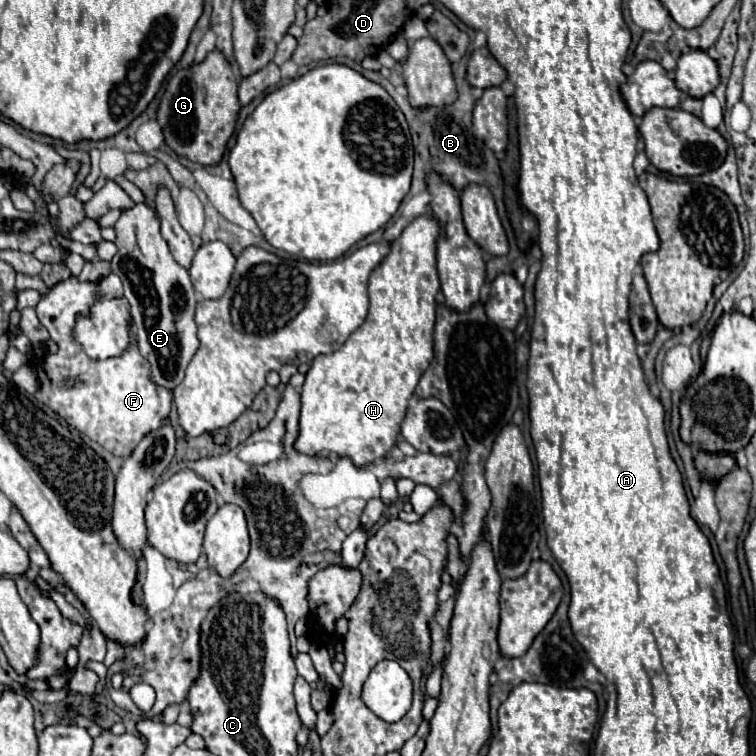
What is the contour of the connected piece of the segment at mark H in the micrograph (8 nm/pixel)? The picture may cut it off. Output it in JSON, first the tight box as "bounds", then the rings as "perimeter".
{"bounds":[293,215,441,467],"perimeter":[[[429,215],[417,217],[391,245],[389,255],[373,269],[369,277],[369,315],[365,323],[349,335],[349,339],[331,355],[313,359],[301,387],[301,417],[299,437],[293,443],[295,451],[305,455],[337,455],[347,457],[355,467],[367,467],[395,447],[401,421],[413,391],[433,359],[433,323],[435,299],[441,283],[437,279],[433,239],[437,239],[437,223]]]}

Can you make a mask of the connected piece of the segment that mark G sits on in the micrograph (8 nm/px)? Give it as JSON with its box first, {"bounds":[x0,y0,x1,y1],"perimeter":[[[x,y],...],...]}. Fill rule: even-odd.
{"bounds":[157,49,241,165],"perimeter":[[[213,49],[201,63],[173,69],[167,75],[167,87],[157,107],[157,123],[167,147],[171,147],[179,157],[199,165],[215,165],[221,161],[241,109],[237,99],[237,75],[233,71],[235,69],[225,55]]]}

